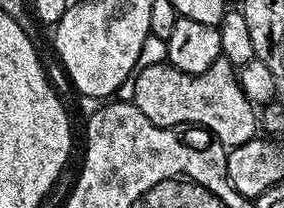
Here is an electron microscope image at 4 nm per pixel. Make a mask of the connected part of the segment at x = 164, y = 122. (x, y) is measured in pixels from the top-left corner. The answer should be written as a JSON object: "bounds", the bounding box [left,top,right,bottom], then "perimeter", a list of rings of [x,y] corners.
{"bounds":[131,59,258,149],"perimeter":[[[217,59],[200,75],[184,74],[169,64],[162,64],[143,65],[132,80],[131,101],[153,125],[161,128],[206,128],[227,149],[238,148],[257,137],[258,112],[242,90],[233,61]]]}

